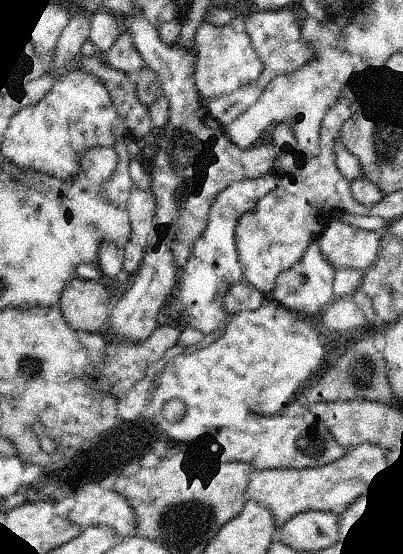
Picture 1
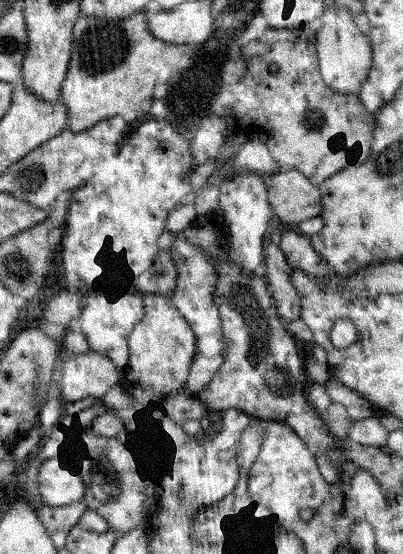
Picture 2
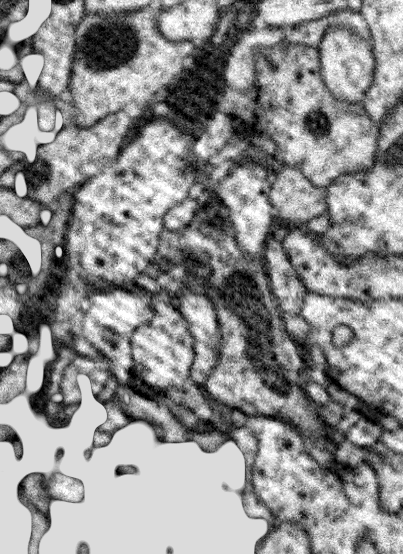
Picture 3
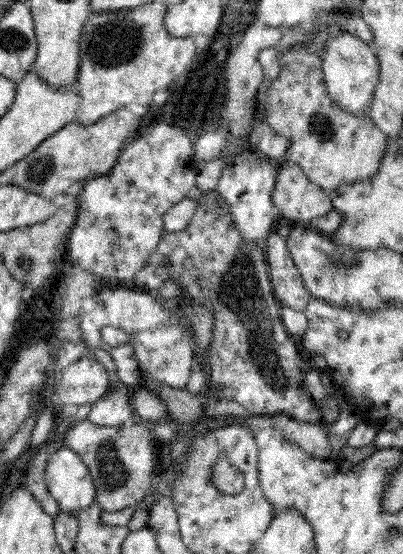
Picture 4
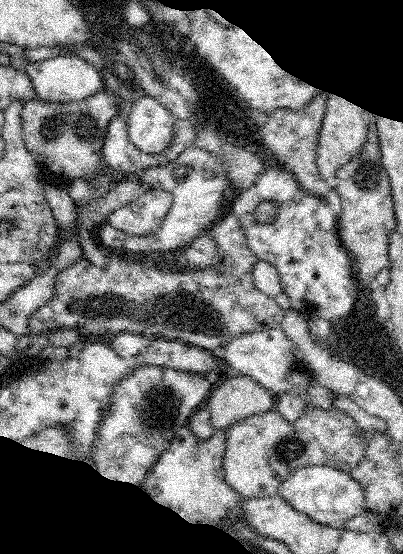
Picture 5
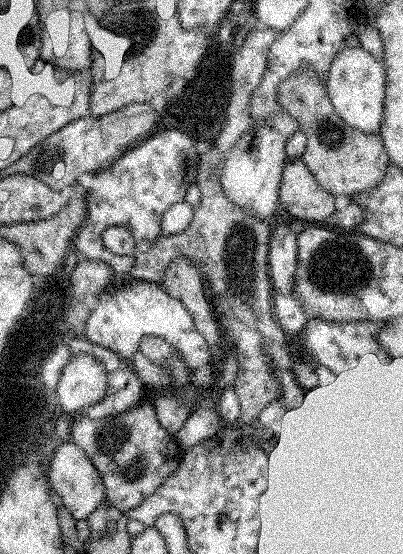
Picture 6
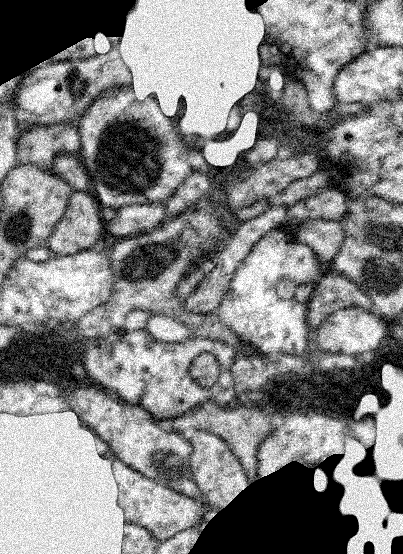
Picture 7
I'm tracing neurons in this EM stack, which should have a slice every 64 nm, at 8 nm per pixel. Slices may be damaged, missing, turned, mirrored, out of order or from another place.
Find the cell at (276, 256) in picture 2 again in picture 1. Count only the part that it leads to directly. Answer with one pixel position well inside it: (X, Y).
(140, 207)

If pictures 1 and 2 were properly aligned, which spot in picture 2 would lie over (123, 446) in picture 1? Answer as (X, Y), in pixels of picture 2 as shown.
(190, 91)

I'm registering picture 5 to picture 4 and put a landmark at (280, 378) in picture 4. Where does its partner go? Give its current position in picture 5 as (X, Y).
(78, 310)

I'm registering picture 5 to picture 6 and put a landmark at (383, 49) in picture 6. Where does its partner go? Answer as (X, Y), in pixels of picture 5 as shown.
(341, 533)

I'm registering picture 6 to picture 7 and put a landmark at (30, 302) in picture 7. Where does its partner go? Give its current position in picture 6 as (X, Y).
(262, 115)

